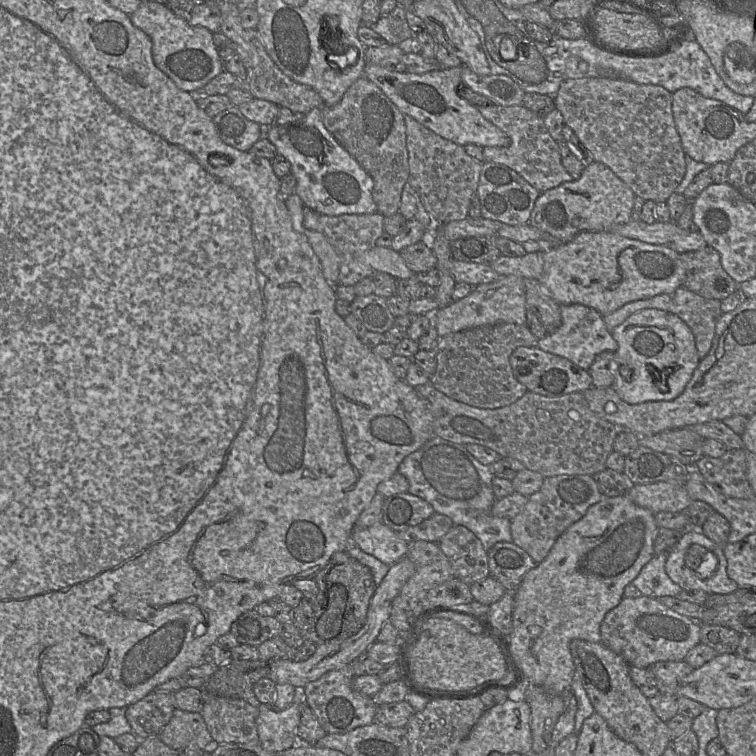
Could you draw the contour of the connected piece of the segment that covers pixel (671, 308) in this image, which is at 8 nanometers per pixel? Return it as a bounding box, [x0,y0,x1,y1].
[603,286,723,359]

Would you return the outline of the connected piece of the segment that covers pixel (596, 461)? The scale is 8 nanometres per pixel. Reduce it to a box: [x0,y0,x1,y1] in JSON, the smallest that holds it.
[414,382,618,477]

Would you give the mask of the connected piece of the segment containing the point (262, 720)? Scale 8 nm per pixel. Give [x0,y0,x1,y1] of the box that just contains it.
[256,698,300,753]

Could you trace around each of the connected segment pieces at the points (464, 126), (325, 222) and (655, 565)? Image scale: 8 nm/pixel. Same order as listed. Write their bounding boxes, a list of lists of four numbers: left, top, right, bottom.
[[363,64,510,147],[303,205,385,286],[632,554,683,599]]

